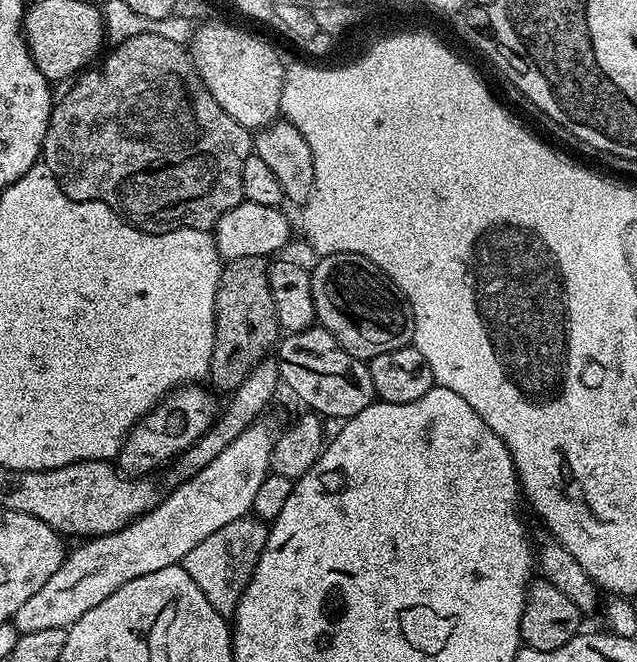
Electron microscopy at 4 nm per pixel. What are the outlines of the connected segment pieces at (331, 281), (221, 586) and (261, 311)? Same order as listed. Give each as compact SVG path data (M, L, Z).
M330 254L315 262L316 268L311 269L312 293L319 327L334 334L351 356L367 362L378 354L412 344L412 303L370 258L362 258L362 254Z
M259 517L236 519L194 546L180 563L198 588L206 594L214 610L218 610L225 618L231 617L236 611L240 596L248 585L249 578L253 576L262 550L265 549L268 530L269 525Z
M262 256L229 260L223 265L216 295L216 333L214 354L208 367L213 380L225 394L236 391L268 352L277 347L282 336L278 314L274 310L274 294L268 285L269 261Z

